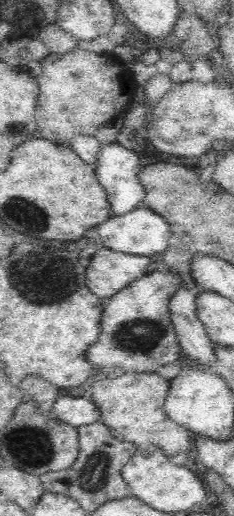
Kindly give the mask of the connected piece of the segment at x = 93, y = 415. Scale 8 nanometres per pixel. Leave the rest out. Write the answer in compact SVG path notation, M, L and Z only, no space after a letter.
M71 393L56 399L52 416L79 428L100 421L101 411L93 400L82 398L81 394Z

